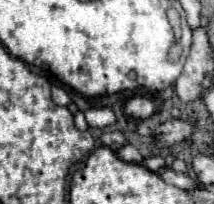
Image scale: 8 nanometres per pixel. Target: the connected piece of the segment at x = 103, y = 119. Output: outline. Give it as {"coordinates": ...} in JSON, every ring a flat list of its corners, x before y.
{"coordinates":[[88,108,84,112,84,116,86,116,88,126,92,126,92,128,106,128,116,122,112,108]]}

